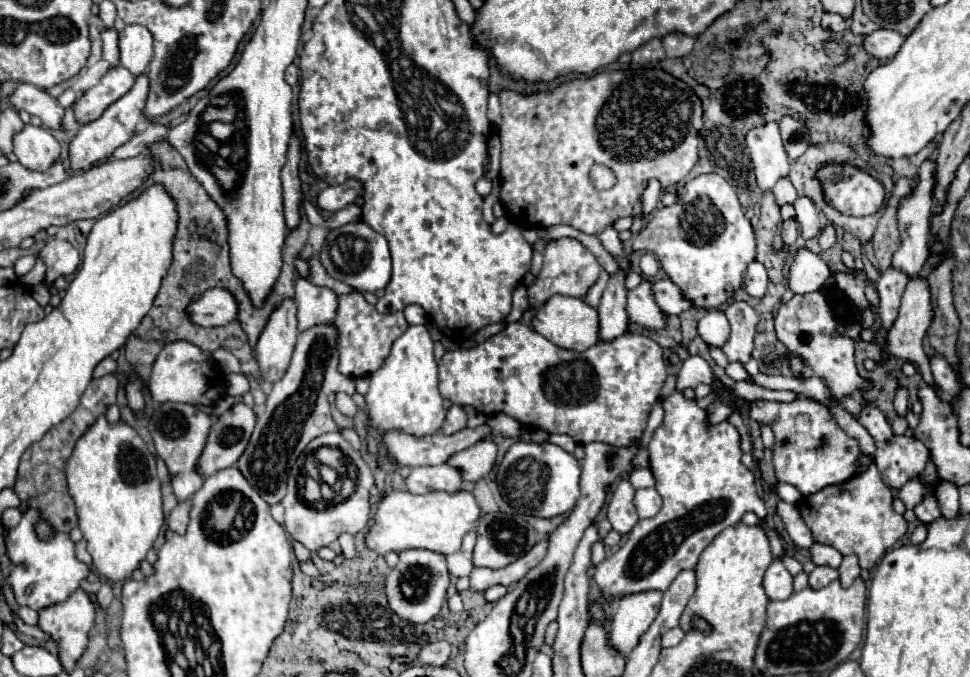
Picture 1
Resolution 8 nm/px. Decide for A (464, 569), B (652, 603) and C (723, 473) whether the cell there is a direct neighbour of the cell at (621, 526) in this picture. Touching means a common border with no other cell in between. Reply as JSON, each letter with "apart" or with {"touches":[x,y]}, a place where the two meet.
{"A":"apart","B":"apart","C":{"touches":[631,529]}}

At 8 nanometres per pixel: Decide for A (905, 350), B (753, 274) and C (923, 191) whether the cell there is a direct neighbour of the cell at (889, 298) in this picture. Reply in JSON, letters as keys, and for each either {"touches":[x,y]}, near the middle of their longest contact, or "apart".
{"A":{"touches":[899,305]},"B":"apart","C":{"touches":[901,271]}}

